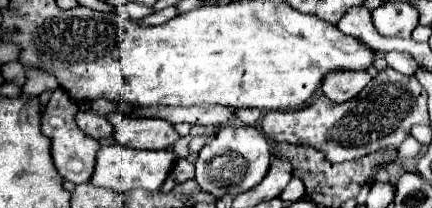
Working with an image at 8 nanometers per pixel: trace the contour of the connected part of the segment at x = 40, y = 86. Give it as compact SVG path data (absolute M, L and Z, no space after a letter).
M26 68L28 72L28 80L26 80L26 86L28 86L28 96L40 96L42 92L52 92L58 88L56 84L56 78L52 74L46 74L42 70L32 70L32 68Z

